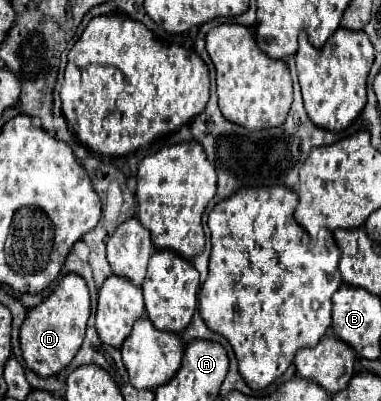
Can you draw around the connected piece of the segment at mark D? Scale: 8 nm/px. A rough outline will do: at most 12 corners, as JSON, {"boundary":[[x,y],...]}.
{"boundary":[[67,274],[27,312],[27,368],[63,370],[83,344],[91,300]]}

